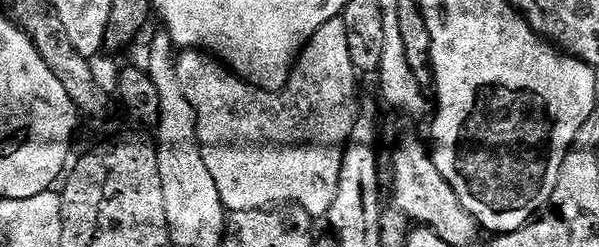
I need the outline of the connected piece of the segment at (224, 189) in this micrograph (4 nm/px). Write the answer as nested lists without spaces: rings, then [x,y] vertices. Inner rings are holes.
[[[337,17],[326,21],[314,37],[304,46],[296,66],[292,68],[292,76],[288,79],[288,86],[279,93],[260,91],[256,87],[244,82],[239,75],[232,74],[229,68],[217,61],[211,54],[200,49],[184,49],[179,52],[176,59],[176,71],[180,75],[180,84],[184,86],[186,101],[196,114],[196,136],[200,142],[202,161],[206,161],[206,169],[210,169],[210,177],[214,177],[214,185],[218,185],[218,197],[222,197],[222,205],[225,212],[234,211],[267,211],[269,209],[284,209],[289,205],[295,205],[299,210],[313,217],[327,216],[330,205],[334,205],[334,197],[338,193],[338,177],[342,171],[342,157],[344,146],[352,136],[352,129],[356,124],[358,108],[356,108],[356,79],[358,72],[354,61],[350,61],[350,48],[346,42],[346,25],[343,18]]]

